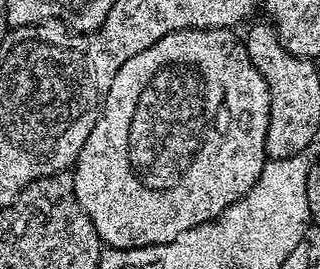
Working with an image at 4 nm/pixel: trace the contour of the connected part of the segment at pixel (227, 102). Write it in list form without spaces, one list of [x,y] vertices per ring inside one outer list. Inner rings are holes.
[[[229,28],[224,29],[184,29],[180,33],[164,35],[152,47],[140,51],[120,71],[116,71],[116,79],[112,79],[112,87],[108,91],[106,100],[102,102],[98,119],[95,121],[84,147],[80,151],[76,164],[73,166],[74,186],[79,203],[92,219],[99,237],[112,249],[139,249],[145,245],[159,245],[176,239],[189,229],[207,224],[217,213],[229,210],[258,182],[258,176],[263,173],[268,158],[266,155],[266,132],[270,118],[270,96],[268,87],[256,71],[256,67],[248,59],[245,44]]]

